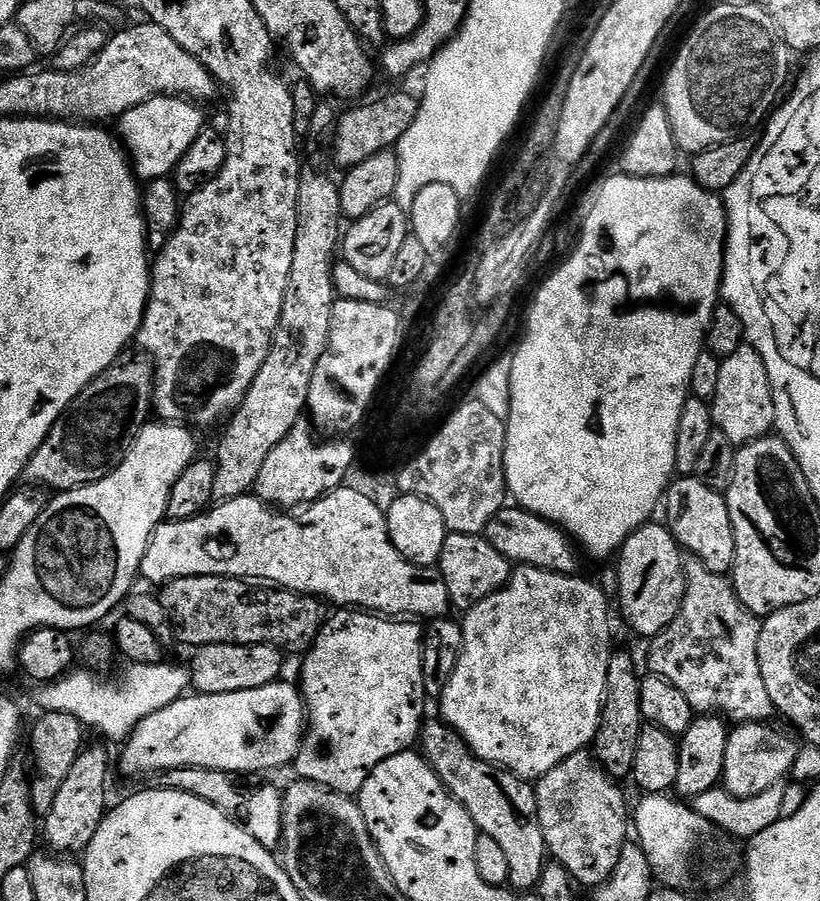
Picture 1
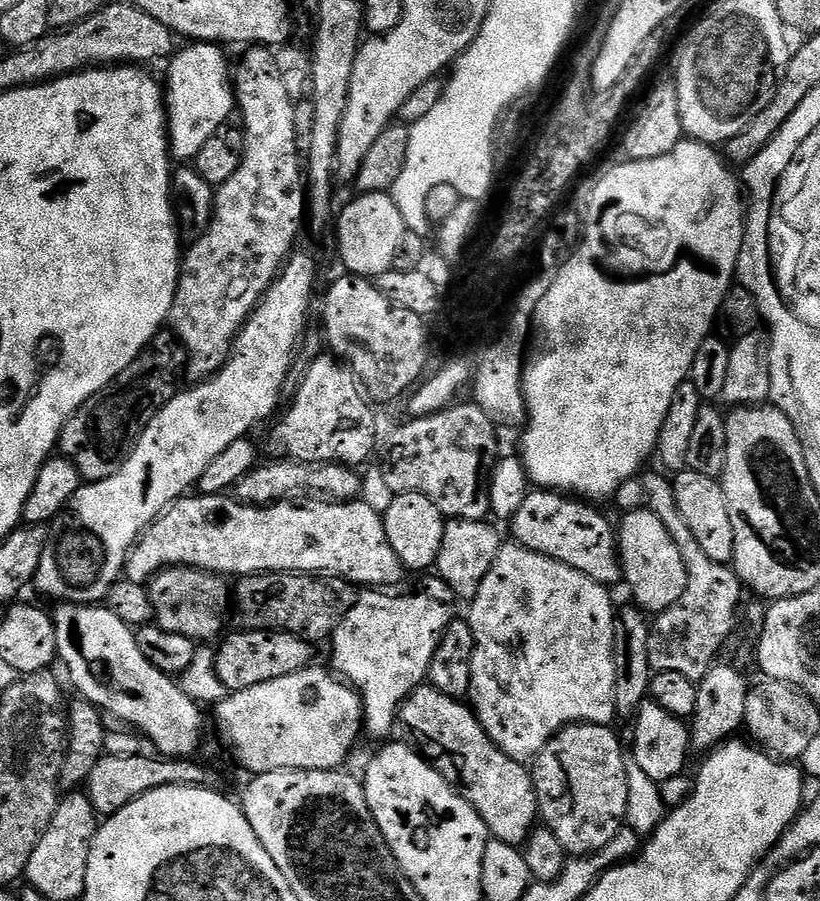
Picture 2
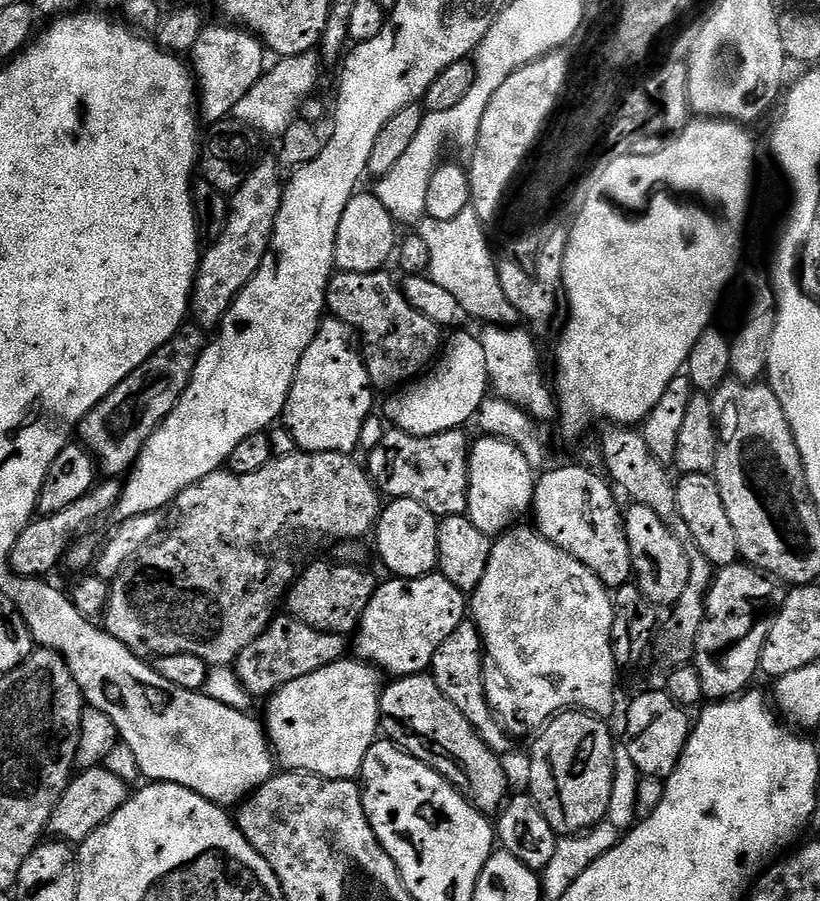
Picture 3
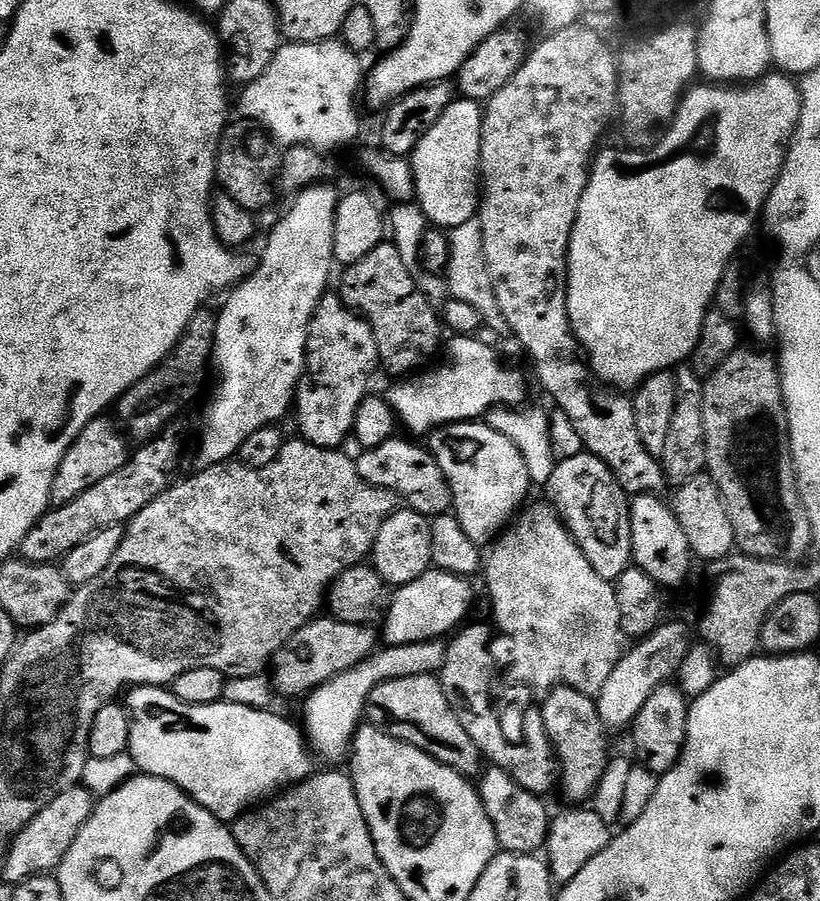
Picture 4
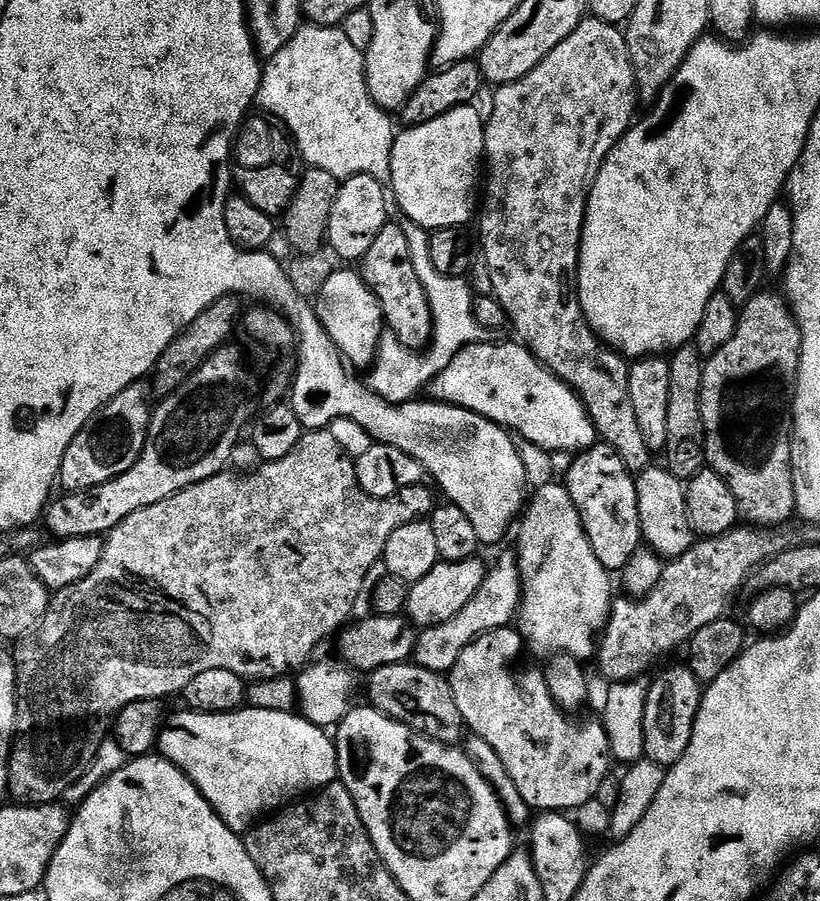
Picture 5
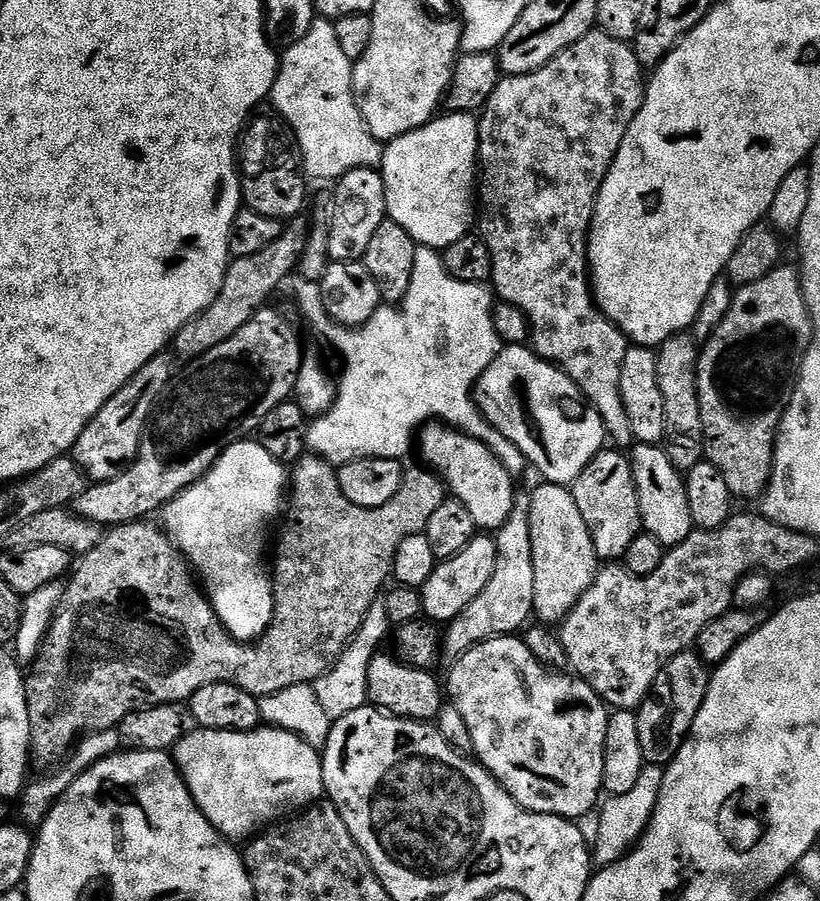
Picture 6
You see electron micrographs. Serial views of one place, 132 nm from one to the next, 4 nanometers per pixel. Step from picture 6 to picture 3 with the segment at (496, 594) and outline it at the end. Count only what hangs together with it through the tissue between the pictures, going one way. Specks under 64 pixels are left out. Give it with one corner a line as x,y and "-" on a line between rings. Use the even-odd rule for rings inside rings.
345,658
334,662
330,666
322,666
322,670
314,670
314,674
306,674
306,678
294,678
294,682
286,682
286,686
282,686
278,691
267,697
268,720
266,719
266,731
274,749
275,759
288,770
313,772
315,776
330,778
331,780
356,780
364,771
364,759
370,750
370,746
376,743
378,739
378,729
380,728
380,694
382,691
379,675
381,676
381,673
373,665
359,658

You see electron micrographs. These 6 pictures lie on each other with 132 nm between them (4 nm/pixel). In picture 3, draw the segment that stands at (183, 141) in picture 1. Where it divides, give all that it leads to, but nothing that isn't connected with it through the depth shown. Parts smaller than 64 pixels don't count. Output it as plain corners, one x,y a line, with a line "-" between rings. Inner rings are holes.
231,23
205,27
192,47
190,60
194,65
194,76
198,81
198,108
208,122
229,119
238,102
259,82
266,71
264,56
266,49
258,36

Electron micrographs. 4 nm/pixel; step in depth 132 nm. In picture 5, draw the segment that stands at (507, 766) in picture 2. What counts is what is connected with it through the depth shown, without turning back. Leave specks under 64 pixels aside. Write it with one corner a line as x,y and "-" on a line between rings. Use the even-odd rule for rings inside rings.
415,662
382,666
367,677
367,703
377,708
383,716
402,722
421,736
440,744
456,746
465,739
466,725
454,702
452,688
441,673
422,668
-
461,739
461,740
460,740
-
460,740
460,741
459,741

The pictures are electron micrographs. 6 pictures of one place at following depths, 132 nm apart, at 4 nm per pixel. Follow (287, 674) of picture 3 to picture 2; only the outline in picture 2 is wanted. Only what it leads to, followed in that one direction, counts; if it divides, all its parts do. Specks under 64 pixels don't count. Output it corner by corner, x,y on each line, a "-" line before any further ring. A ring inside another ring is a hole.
229,631
216,648
216,668
229,693
250,690
250,686
262,686
262,682
274,682
274,678
286,678
286,674
294,674
313,663
313,645
294,634
235,631

